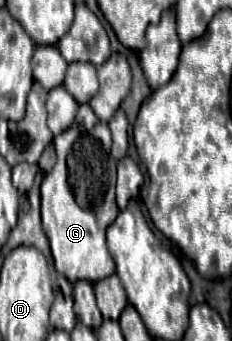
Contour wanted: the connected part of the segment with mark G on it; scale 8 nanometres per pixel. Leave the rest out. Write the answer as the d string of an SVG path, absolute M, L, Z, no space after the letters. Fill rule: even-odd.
M74 123L70 129L54 137L58 159L54 169L46 173L40 185L41 221L44 233L48 237L56 271L64 275L70 283L76 283L80 279L96 283L104 277L110 277L116 269L106 247L107 229L120 211L114 199L116 161L110 155L112 139L106 123L98 123L90 133L82 133L80 137L78 135L80 129ZM68 181L72 181L72 189L76 189L76 197L88 197L89 208L78 207L72 189L68 187Z

